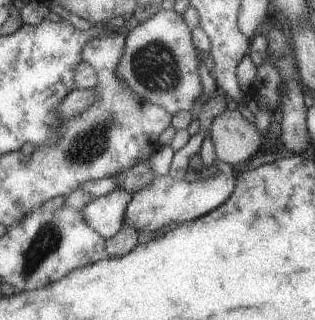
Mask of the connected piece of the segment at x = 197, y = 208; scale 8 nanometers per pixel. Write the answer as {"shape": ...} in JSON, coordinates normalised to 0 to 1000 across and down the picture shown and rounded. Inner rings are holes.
{"shape":[[[686,503],[692,538],[638,563],[603,572],[581,559],[549,559],[537,547],[492,547],[460,588],[441,591],[416,609],[394,663],[394,700],[425,713],[435,725],[492,725],[498,713],[537,694],[584,697],[660,663],[708,638],[711,625],[740,600],[749,566],[749,528],[721,509]]]}

